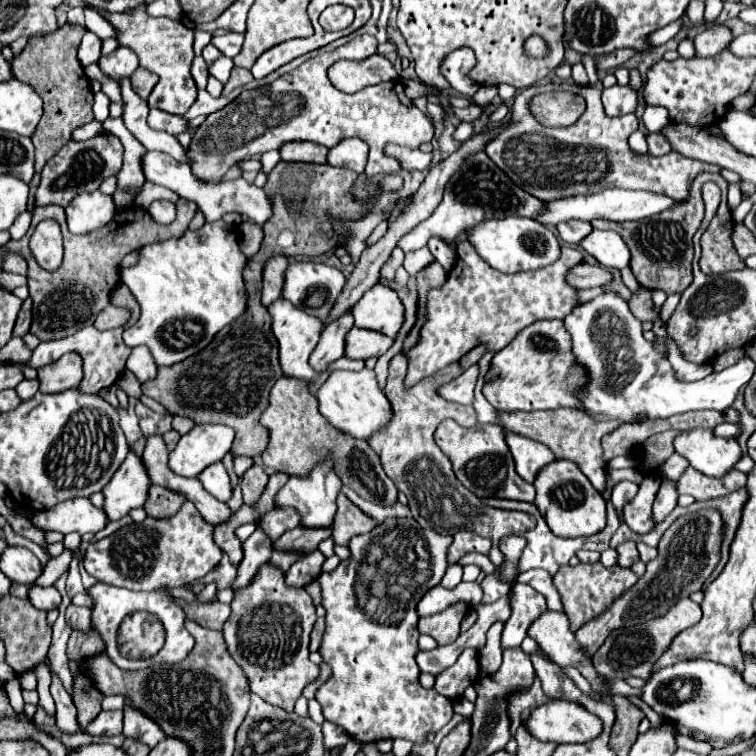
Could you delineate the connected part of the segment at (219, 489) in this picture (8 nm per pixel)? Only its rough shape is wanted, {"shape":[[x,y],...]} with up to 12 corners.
{"shape":[[221,461],[199,473],[199,481],[217,499],[231,499],[231,479]]}

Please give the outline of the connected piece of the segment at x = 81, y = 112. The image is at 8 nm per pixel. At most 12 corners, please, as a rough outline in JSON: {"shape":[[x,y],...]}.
{"shape":[[85,29],[29,39],[13,77],[43,99],[35,171],[93,121]]}

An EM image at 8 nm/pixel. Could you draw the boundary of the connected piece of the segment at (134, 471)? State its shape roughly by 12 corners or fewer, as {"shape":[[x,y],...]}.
{"shape":[[129,453],[103,487],[109,521],[147,501],[149,475]]}

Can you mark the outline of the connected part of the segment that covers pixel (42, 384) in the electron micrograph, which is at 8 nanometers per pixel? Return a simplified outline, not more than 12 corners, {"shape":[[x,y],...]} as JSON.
{"shape":[[67,353],[37,371],[39,391],[61,393],[81,383],[83,361]]}

